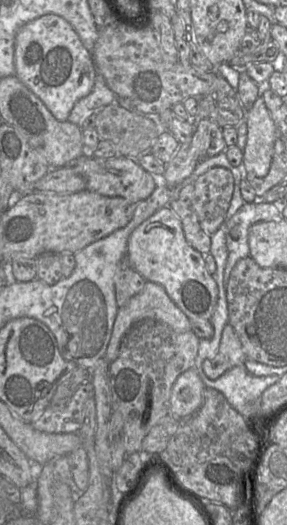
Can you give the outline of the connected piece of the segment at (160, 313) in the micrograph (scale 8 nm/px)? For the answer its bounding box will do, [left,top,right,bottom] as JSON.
[105,281,191,361]

